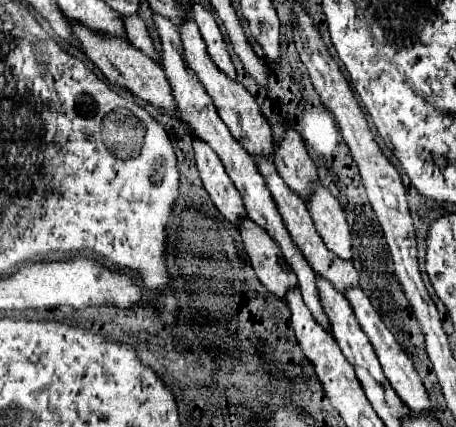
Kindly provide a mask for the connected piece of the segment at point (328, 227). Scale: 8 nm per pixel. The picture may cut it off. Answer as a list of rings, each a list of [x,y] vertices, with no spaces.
[[[317,180],[313,184],[313,192],[309,196],[307,208],[313,216],[315,228],[319,236],[323,238],[325,246],[335,252],[339,258],[349,260],[351,258],[351,234],[349,226],[345,222],[345,212],[337,198],[329,194],[329,190]]]

